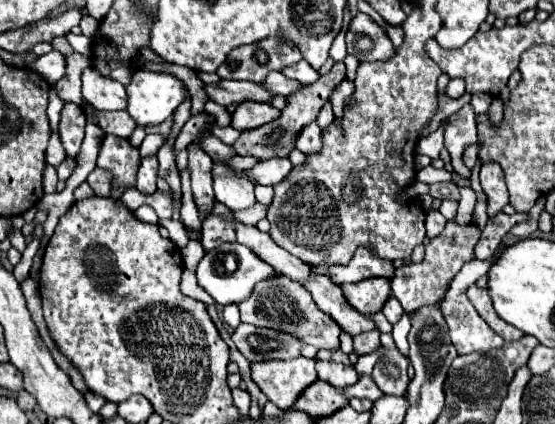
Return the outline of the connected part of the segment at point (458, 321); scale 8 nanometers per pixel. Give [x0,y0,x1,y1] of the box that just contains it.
[440,255,502,355]

